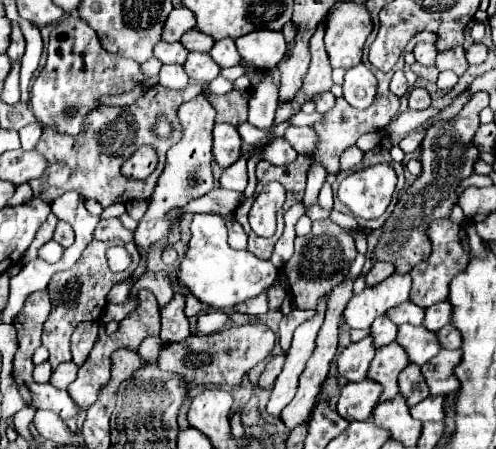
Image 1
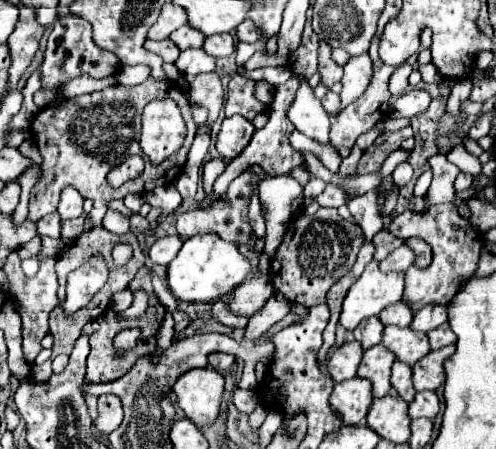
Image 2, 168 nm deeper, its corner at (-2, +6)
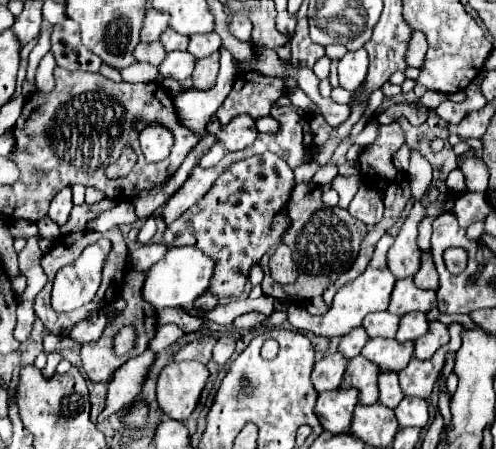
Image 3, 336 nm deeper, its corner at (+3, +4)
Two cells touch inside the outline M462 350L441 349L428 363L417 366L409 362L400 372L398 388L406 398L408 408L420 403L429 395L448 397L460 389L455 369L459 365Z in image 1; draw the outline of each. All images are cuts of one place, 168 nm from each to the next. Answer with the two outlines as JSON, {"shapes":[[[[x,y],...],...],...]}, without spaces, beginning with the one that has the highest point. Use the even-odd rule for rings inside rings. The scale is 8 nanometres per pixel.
{"shapes":[[[[441,349],[431,361],[421,366],[428,384],[429,395],[443,395],[448,397],[460,389],[460,380],[457,379],[455,369],[459,365],[462,350]]],[[[411,362],[400,372],[398,388],[401,395],[406,398],[408,408],[429,396],[428,384],[425,382],[424,374],[421,374],[421,366]]]]}

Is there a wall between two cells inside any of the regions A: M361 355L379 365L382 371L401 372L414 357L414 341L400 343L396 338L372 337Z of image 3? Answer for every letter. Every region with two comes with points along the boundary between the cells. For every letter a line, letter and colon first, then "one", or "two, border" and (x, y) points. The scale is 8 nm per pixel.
A: one

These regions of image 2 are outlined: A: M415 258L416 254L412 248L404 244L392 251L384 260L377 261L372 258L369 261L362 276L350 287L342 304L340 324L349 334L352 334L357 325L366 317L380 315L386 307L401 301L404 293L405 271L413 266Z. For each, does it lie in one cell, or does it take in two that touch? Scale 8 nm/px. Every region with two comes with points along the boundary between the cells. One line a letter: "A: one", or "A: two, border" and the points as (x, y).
A: two, border (379, 261), (378, 266), (383, 271), (404, 272)

